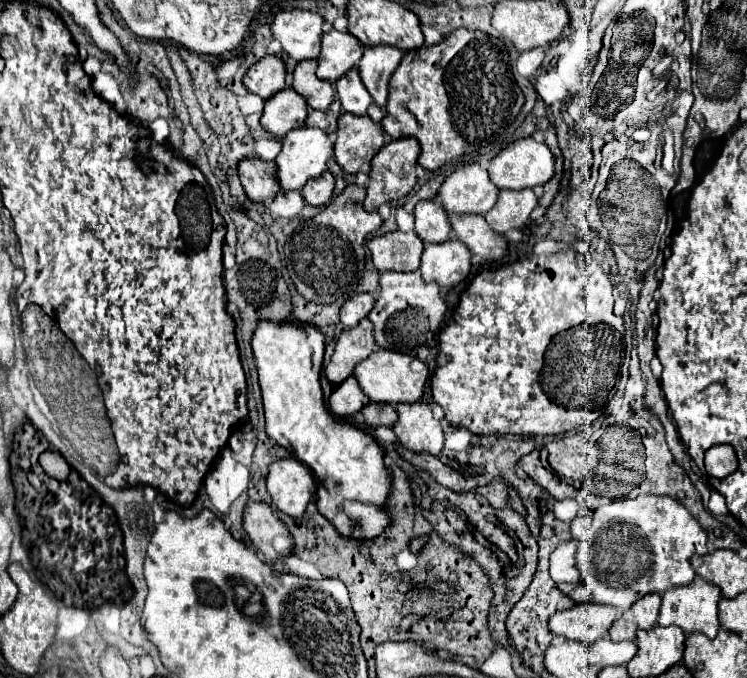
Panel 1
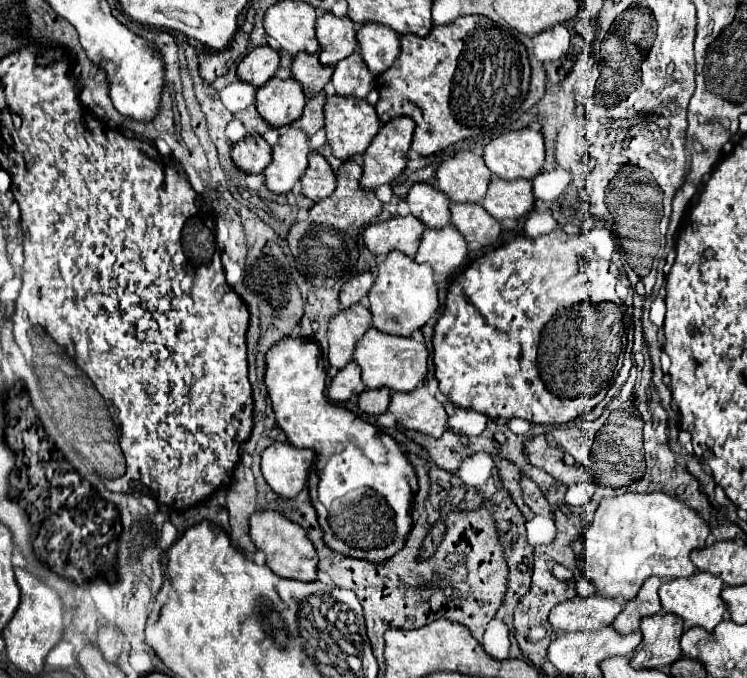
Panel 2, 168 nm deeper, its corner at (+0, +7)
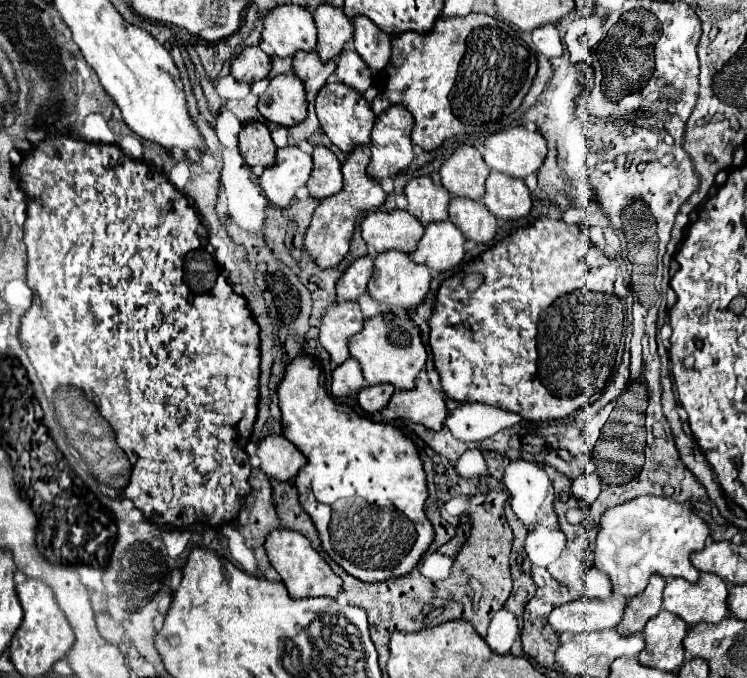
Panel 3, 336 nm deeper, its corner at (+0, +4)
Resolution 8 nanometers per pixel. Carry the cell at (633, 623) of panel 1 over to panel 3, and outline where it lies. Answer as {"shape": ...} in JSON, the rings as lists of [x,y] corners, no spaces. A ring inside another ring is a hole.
{"shape":[[[650,576],[650,582],[646,590],[634,598],[628,600],[626,612],[622,622],[616,626],[616,630],[622,636],[632,636],[644,630],[646,622],[654,618],[662,610],[662,590],[664,590],[664,580],[662,576]]]}

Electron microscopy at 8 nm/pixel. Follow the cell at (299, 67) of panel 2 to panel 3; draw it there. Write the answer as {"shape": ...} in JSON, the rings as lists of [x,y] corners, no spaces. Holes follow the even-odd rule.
{"shape":[[[296,52],[294,54],[294,72],[300,76],[300,80],[304,82],[308,92],[318,92],[328,76],[336,70],[336,62],[322,62],[318,58],[318,52]]]}

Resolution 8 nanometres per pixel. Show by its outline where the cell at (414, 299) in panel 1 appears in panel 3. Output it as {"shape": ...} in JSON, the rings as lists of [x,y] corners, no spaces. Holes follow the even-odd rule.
{"shape":[[[388,250],[374,258],[374,274],[368,282],[368,294],[374,300],[388,304],[392,308],[408,310],[418,306],[426,298],[428,288],[430,288],[430,270],[424,264],[414,264],[414,260],[410,260],[408,254],[398,250]]]}

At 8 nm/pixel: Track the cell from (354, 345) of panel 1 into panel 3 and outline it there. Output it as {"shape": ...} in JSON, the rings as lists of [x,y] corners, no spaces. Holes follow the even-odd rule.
{"shape":[[[340,300],[326,308],[320,320],[320,344],[326,348],[332,362],[342,364],[350,356],[348,340],[362,330],[362,322],[360,306],[354,300]]]}

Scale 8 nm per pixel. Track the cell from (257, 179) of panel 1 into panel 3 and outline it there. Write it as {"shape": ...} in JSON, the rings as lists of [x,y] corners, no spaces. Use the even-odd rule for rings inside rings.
{"shape":[[[250,120],[238,134],[240,138],[240,156],[248,166],[272,166],[276,156],[276,144],[270,138],[266,124]]]}

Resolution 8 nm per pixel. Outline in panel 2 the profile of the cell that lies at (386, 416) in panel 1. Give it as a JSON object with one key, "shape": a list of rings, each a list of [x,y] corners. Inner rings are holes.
{"shape":[[[366,389],[364,393],[358,395],[358,407],[360,411],[368,415],[382,415],[386,413],[390,405],[390,389]]]}

